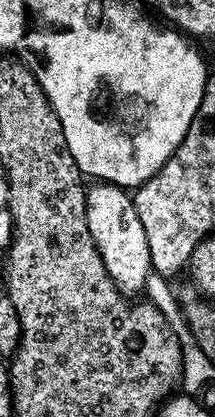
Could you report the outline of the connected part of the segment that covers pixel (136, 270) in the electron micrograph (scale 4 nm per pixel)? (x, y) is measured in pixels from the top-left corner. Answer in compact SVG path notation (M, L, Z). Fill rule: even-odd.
M97 181L87 187L84 211L90 236L102 256L102 262L106 264L108 275L126 296L138 293L147 284L148 274L151 275L153 269L150 243L146 241L142 220L138 220L133 195L125 187L115 186L113 182Z

